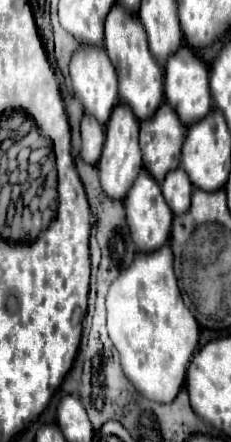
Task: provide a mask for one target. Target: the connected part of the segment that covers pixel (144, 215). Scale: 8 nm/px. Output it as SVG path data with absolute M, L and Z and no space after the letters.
M145 169L135 179L129 195L123 199L123 205L125 205L125 215L127 215L127 225L129 225L129 231L131 231L131 239L137 247L137 251L151 253L151 251L157 251L159 247L163 247L169 241L173 213L171 213L169 205L165 203L163 195L161 195L161 187L157 185L157 181Z

